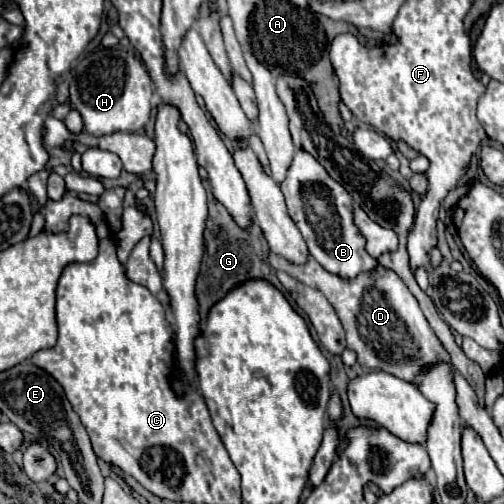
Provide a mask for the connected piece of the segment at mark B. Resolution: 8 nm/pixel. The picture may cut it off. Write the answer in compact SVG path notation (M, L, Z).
M296 149L294 159L290 163L290 169L286 173L286 181L280 185L286 209L292 221L298 225L310 255L330 273L338 273L338 277L346 277L346 281L352 281L358 277L358 273L366 273L378 265L370 253L366 253L366 239L362 233L358 233L358 227L354 225L354 211L348 189L330 177L326 169L310 153L304 149Z

